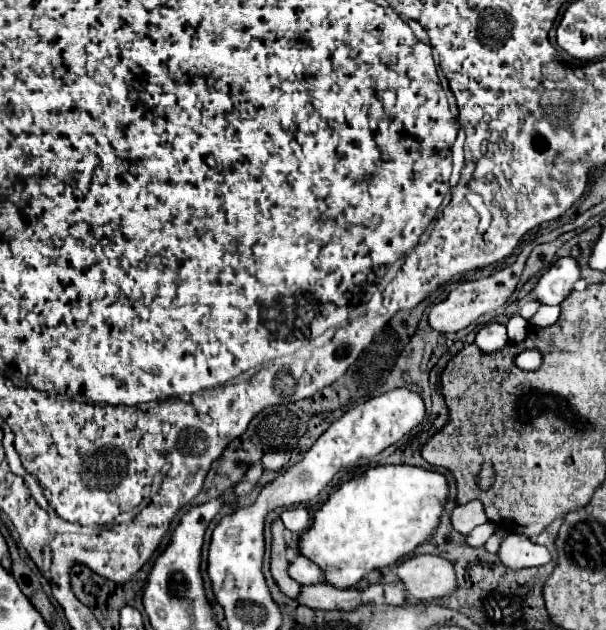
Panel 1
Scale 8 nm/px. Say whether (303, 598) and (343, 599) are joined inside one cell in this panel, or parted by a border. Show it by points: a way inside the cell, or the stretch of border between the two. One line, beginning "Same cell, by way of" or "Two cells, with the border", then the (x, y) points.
Same cell, by way of (323, 595)

